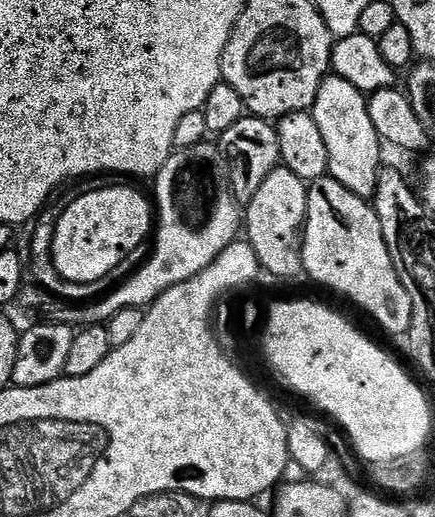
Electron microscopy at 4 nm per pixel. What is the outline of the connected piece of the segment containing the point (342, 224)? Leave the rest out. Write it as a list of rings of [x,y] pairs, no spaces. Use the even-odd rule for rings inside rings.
[[[329,176],[318,178],[308,186],[308,212],[302,231],[302,268],[305,277],[308,276],[312,281],[351,298],[360,309],[367,310],[388,333],[409,335],[412,324],[412,296],[408,296],[392,264],[392,256],[388,252],[388,244],[384,244],[384,232],[380,228],[380,220],[373,205]]]

